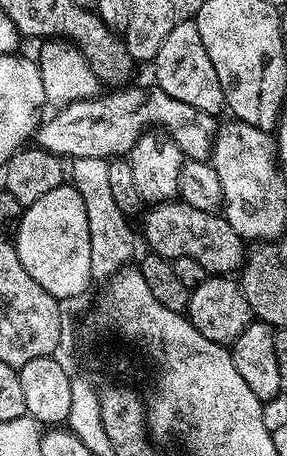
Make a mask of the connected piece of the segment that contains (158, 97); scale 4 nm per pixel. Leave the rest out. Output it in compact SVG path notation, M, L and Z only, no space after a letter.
M117 89L112 93L105 93L109 95L102 94L98 98L85 100L82 103L70 103L68 107L60 108L56 112L58 115L53 115L50 119L48 116L38 126L35 136L36 146L58 157L69 155L70 160L95 157L112 161L118 157L128 156L129 150L150 129L160 129L177 146L178 153L186 163L198 164L204 161L207 166L215 167L217 149L223 132L221 125L218 125L214 131L210 152L202 159L200 155L189 154L189 151L185 151L185 143L181 143L181 123L177 123L177 131L173 131L173 115L177 115L177 111L185 115L185 111L191 108L190 103L176 99L175 96L160 89L153 89L142 103L137 103L133 107L133 99L127 92L128 90L125 89Z

